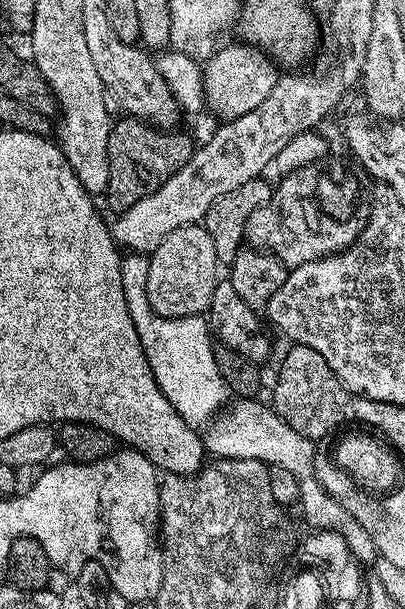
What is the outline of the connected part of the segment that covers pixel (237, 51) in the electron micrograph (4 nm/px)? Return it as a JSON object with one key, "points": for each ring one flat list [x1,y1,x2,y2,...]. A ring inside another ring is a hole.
{"points":[[245,43,221,49,205,62,202,69,202,90,206,93,206,109,214,112,223,122,231,122,247,115,268,98,276,80,276,73,266,66,257,48]]}

